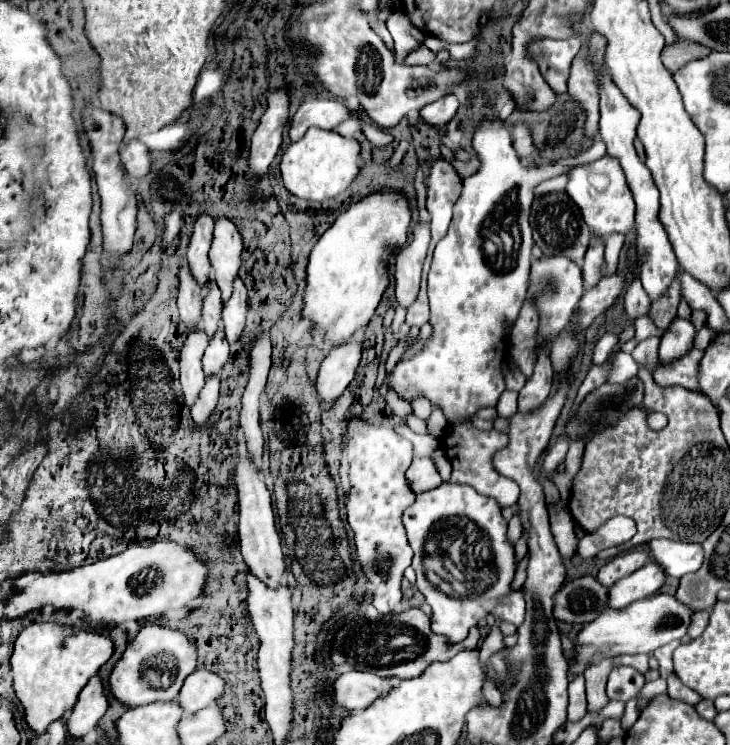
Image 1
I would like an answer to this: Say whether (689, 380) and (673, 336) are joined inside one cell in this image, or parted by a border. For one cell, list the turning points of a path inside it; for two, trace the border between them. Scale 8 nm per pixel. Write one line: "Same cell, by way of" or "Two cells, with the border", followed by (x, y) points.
Two cells, with the border (659, 359), (663, 363), (671, 362), (672, 360), (681, 358), (681, 355), (689, 353), (689, 351), (693, 347)

